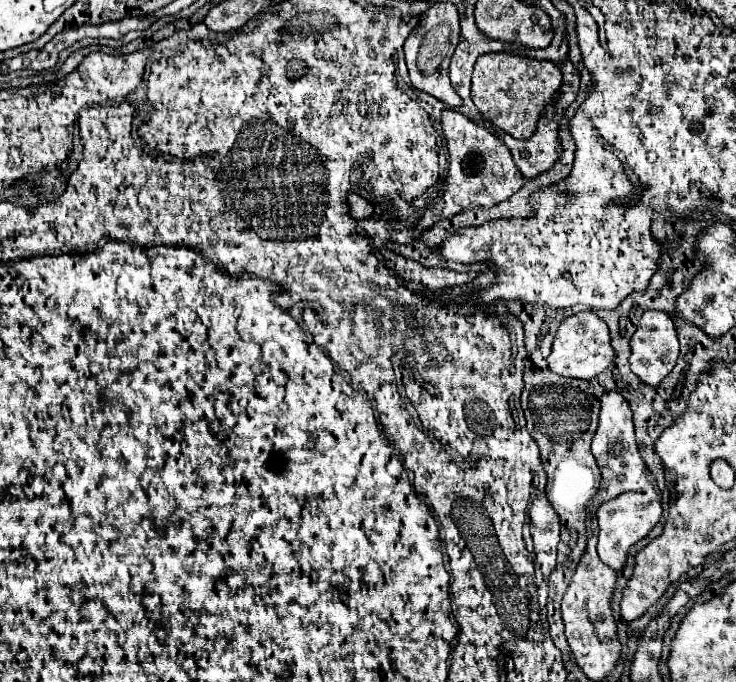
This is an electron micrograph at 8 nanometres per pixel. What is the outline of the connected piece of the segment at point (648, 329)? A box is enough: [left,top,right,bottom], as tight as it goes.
[630,310,680,386]

